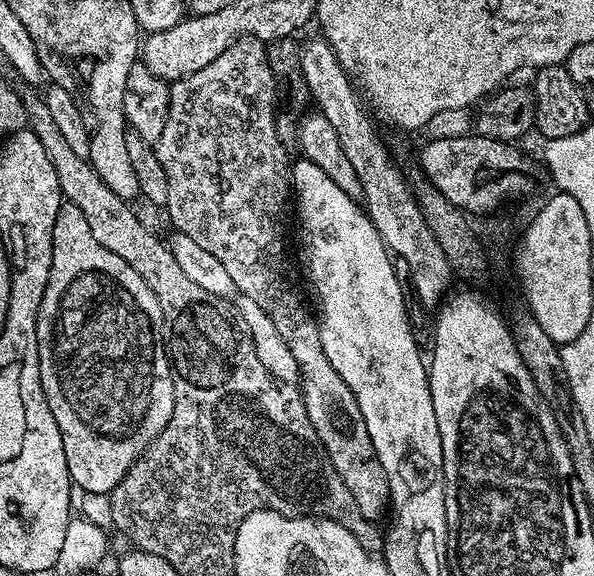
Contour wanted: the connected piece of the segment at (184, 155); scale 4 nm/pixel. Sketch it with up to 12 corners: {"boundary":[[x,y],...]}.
{"boundary":[[267,47],[171,85],[165,212],[273,321],[361,515],[391,488],[287,270]]}

